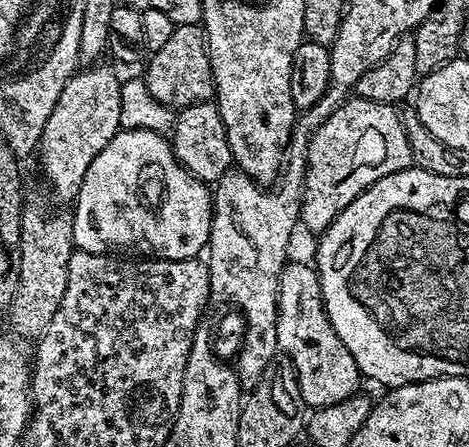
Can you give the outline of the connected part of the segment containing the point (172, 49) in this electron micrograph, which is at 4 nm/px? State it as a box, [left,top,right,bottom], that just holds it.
[143,24,214,111]

